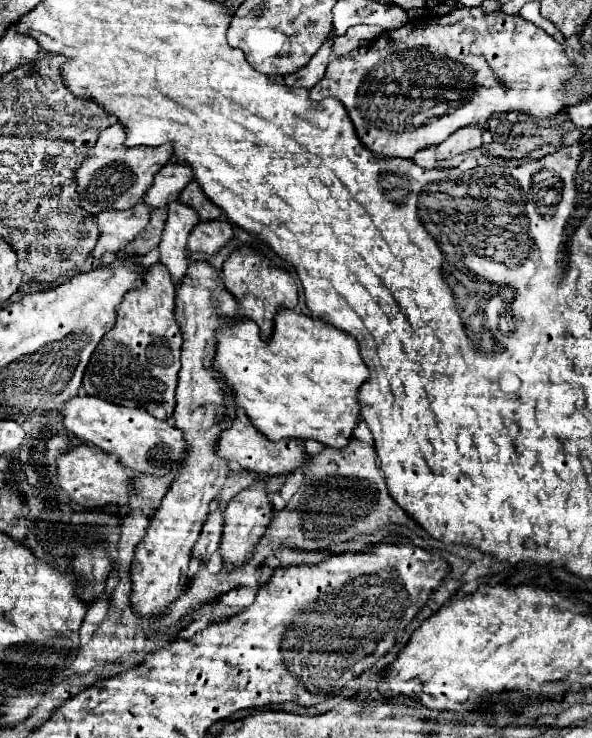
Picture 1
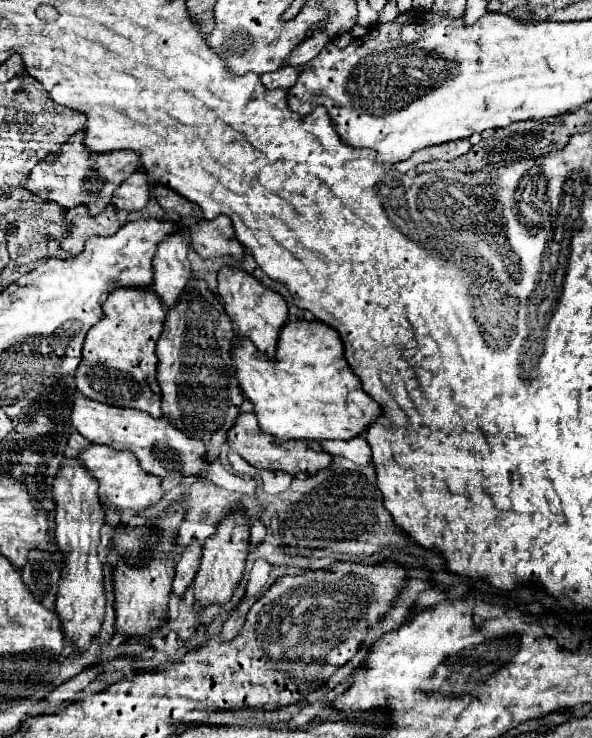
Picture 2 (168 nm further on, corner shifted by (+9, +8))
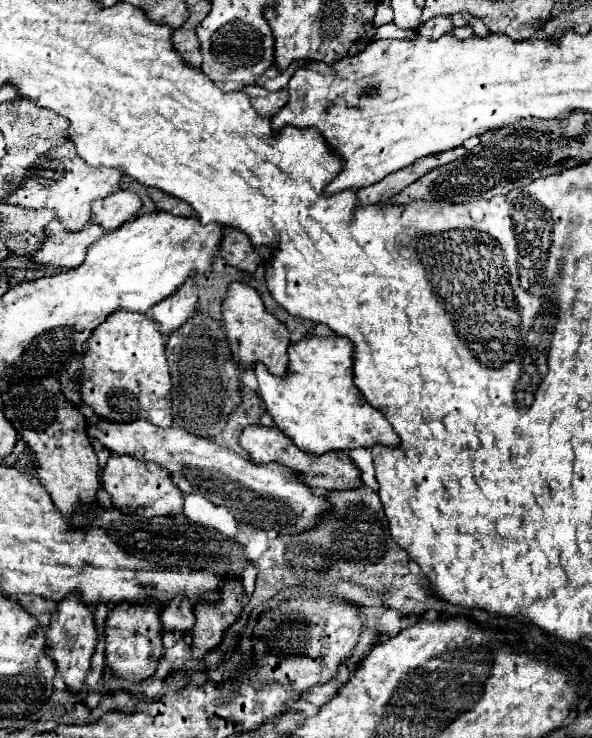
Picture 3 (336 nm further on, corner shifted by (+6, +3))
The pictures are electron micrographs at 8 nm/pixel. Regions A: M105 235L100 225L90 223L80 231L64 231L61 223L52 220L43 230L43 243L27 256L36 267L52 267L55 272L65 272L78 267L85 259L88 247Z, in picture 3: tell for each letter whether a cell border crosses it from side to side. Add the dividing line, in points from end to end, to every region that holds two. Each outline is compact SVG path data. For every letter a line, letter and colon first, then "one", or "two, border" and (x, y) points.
A: one

